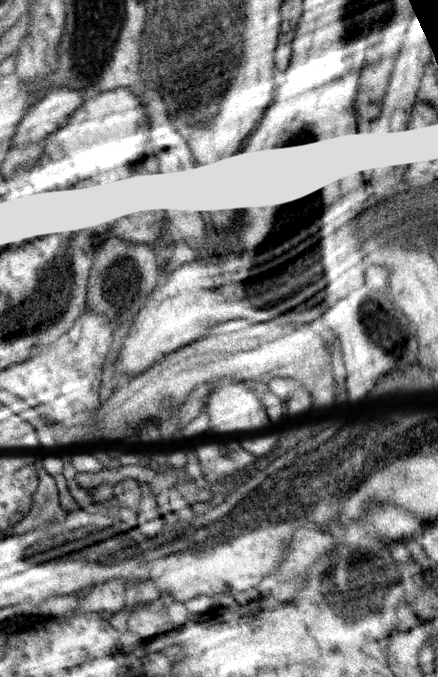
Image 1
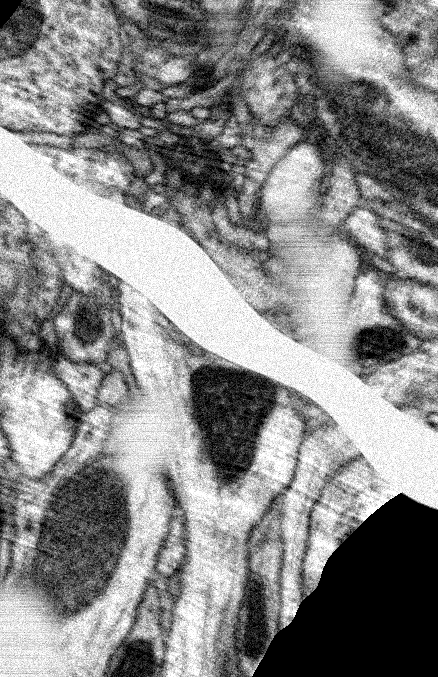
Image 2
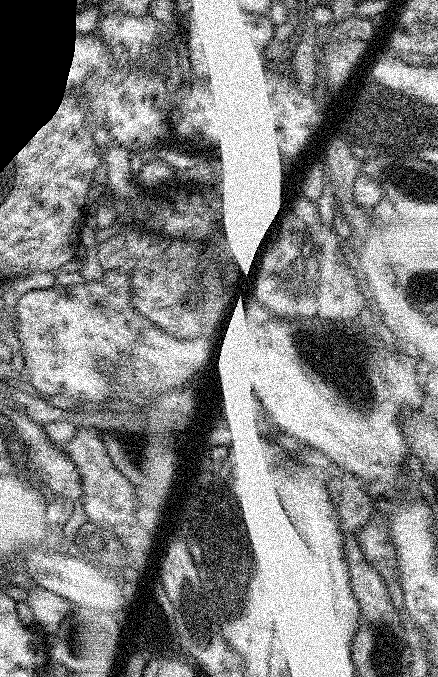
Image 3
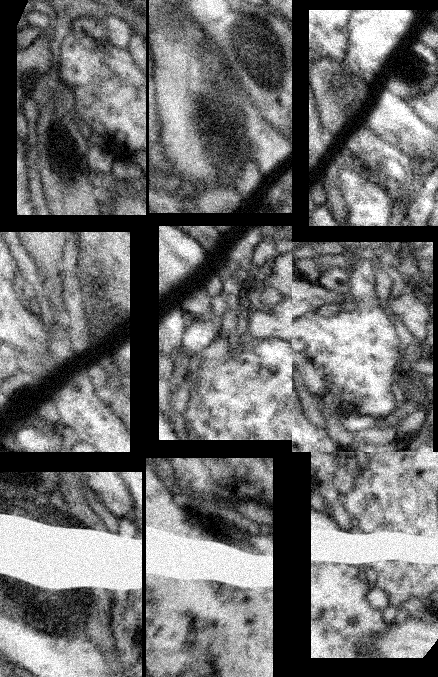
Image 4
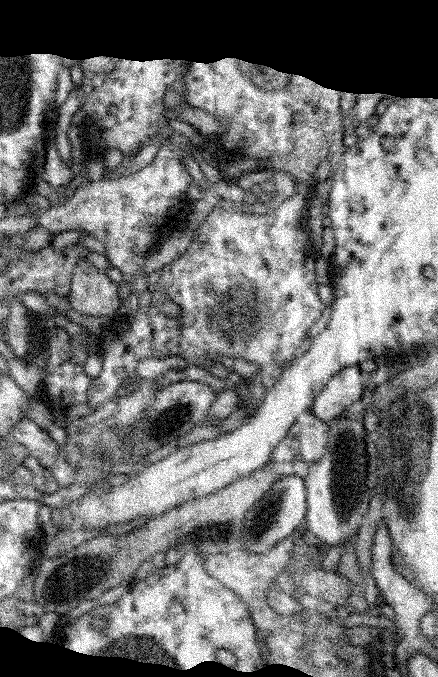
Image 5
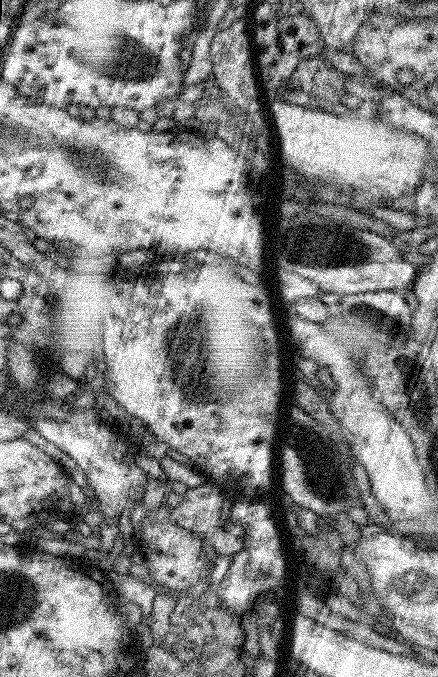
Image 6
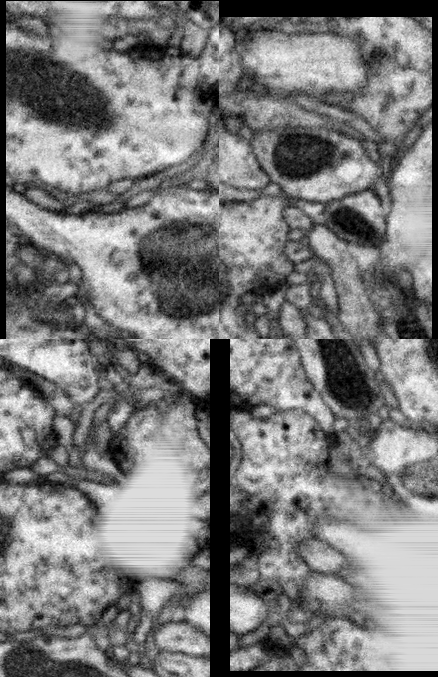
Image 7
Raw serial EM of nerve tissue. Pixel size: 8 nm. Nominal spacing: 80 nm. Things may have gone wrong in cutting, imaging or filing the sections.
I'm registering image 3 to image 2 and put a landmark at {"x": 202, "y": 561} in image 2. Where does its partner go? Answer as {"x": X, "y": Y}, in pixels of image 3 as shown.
{"x": 391, "y": 511}

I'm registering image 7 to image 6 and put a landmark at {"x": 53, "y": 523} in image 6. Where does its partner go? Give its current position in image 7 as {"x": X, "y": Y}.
{"x": 30, "y": 451}

